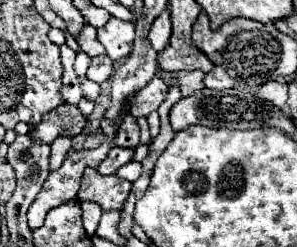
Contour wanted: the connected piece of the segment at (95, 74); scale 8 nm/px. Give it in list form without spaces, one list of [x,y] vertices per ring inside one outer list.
[[[102,54],[92,58],[92,64],[88,68],[88,78],[96,84],[102,84],[112,76],[112,72],[114,72],[114,62],[106,54]]]

